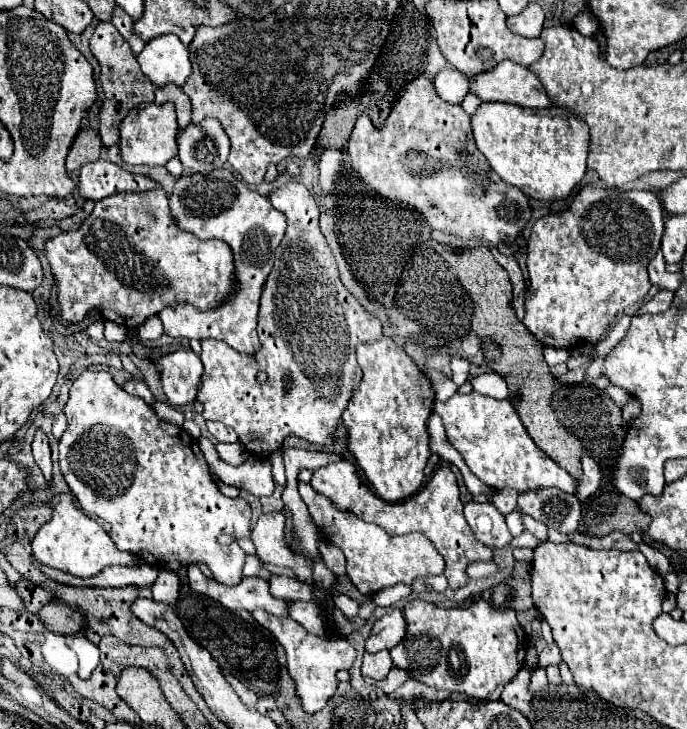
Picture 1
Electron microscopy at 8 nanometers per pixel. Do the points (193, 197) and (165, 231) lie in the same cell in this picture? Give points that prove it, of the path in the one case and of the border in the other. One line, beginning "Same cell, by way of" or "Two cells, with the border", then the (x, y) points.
Two cells, with the border (235, 272), (232, 250), (226, 242), (217, 239), (201, 240), (197, 236), (180, 231), (180, 228), (176, 227), (171, 215), (168, 213), (168, 195)

